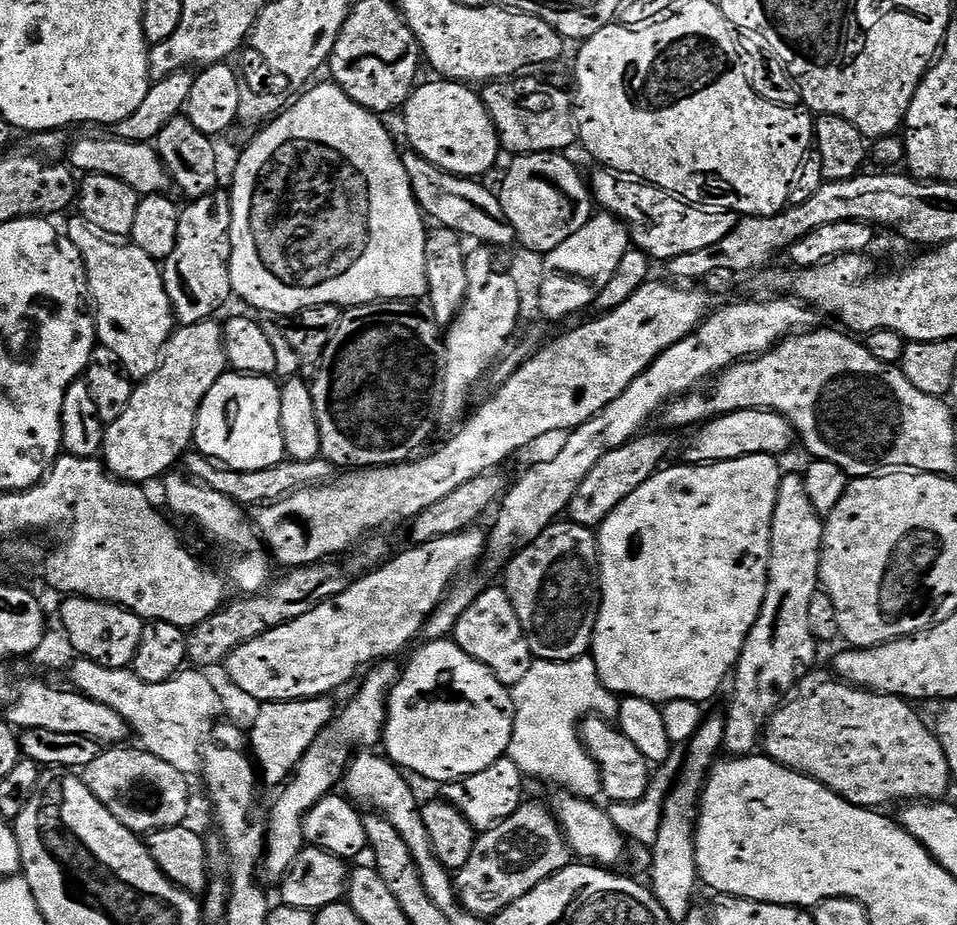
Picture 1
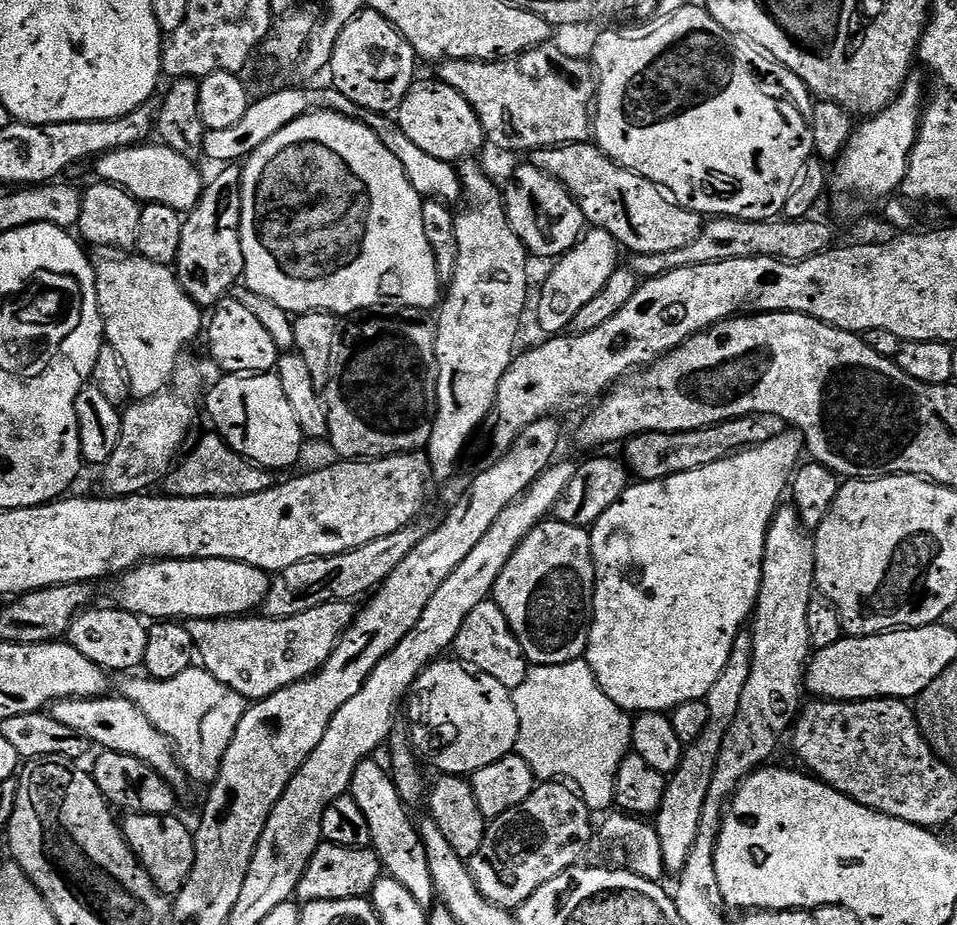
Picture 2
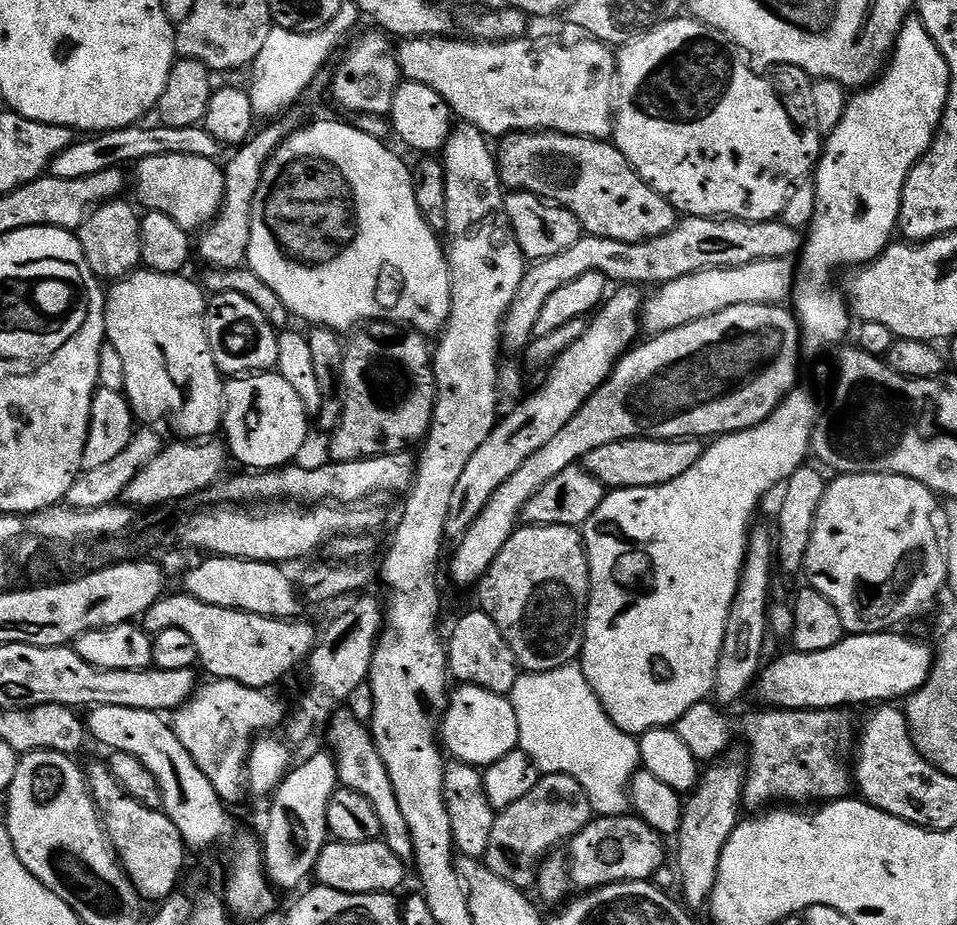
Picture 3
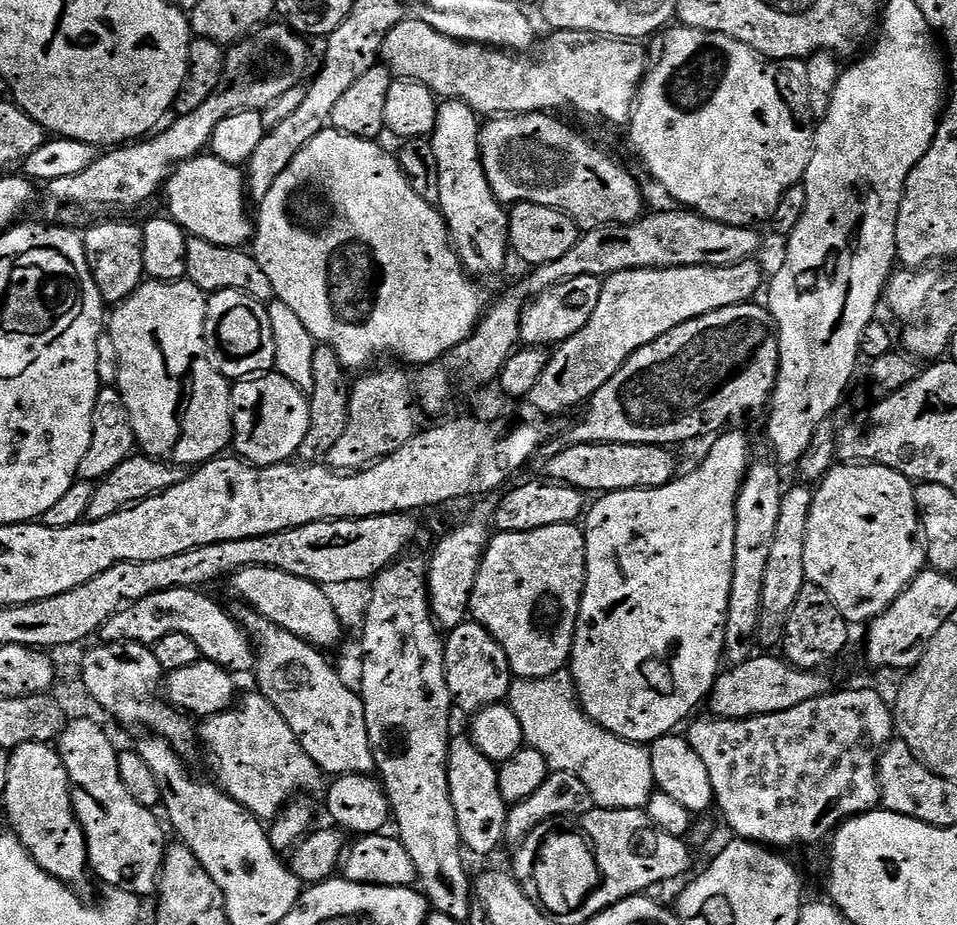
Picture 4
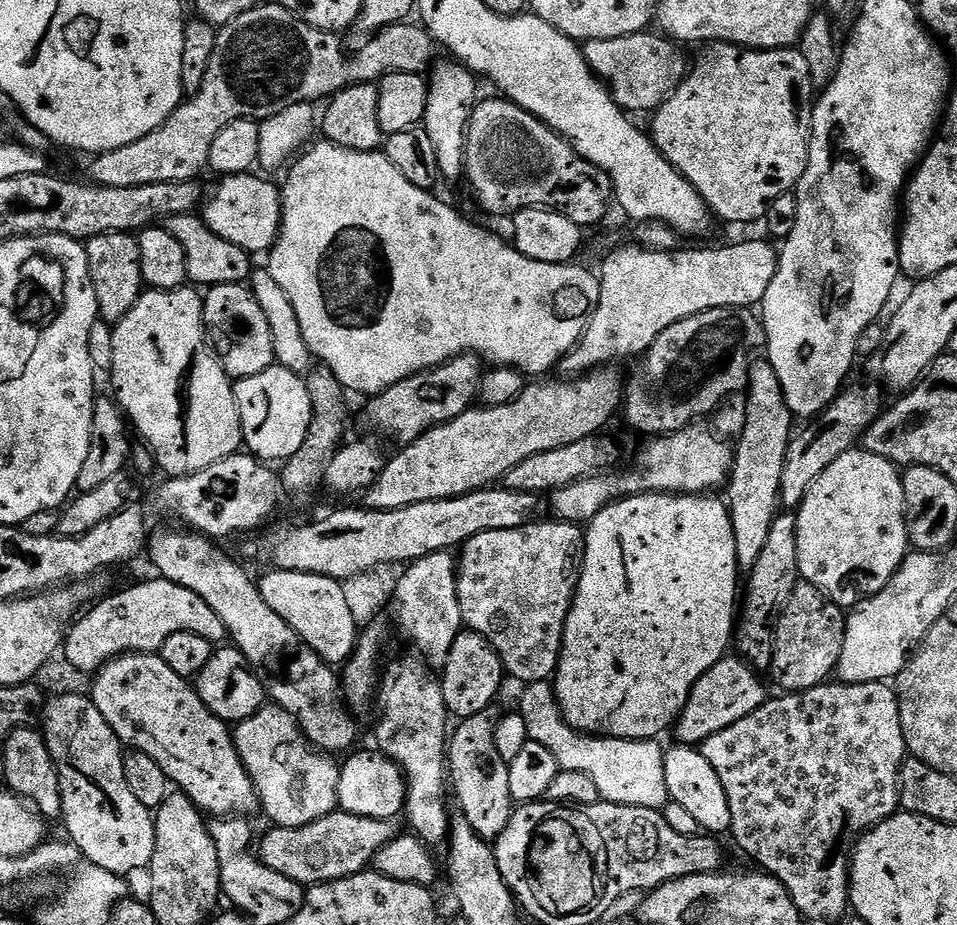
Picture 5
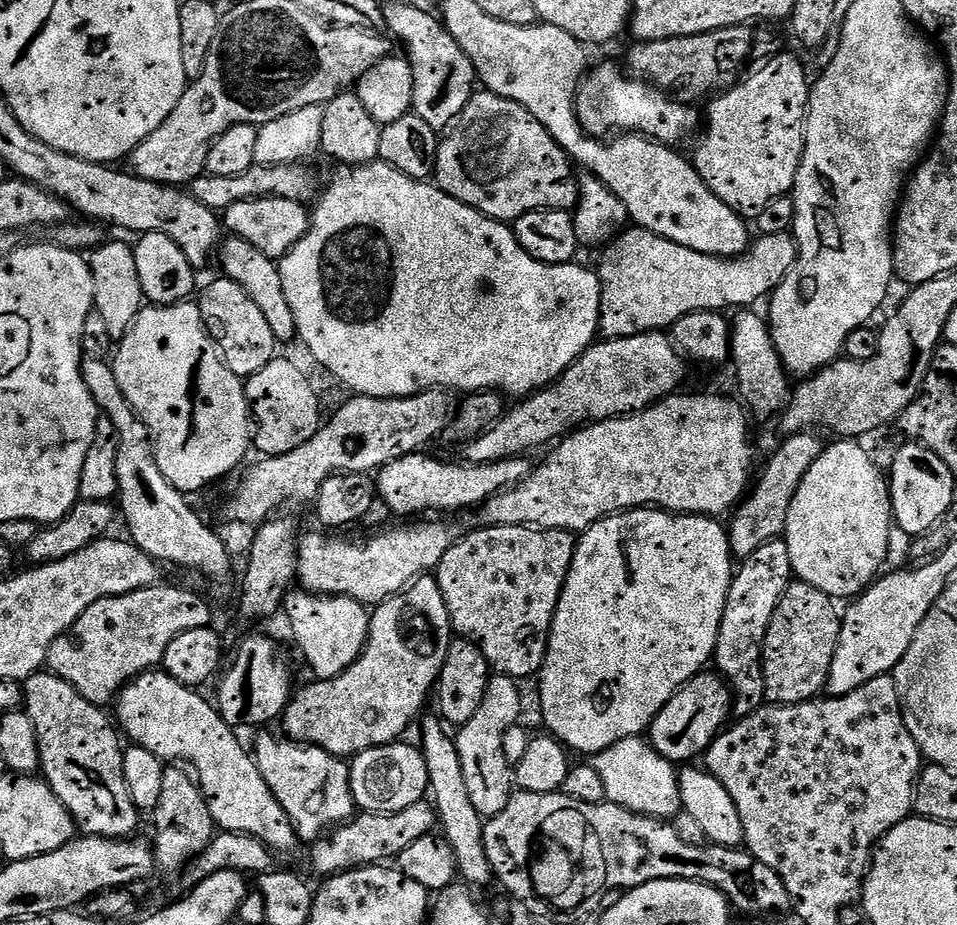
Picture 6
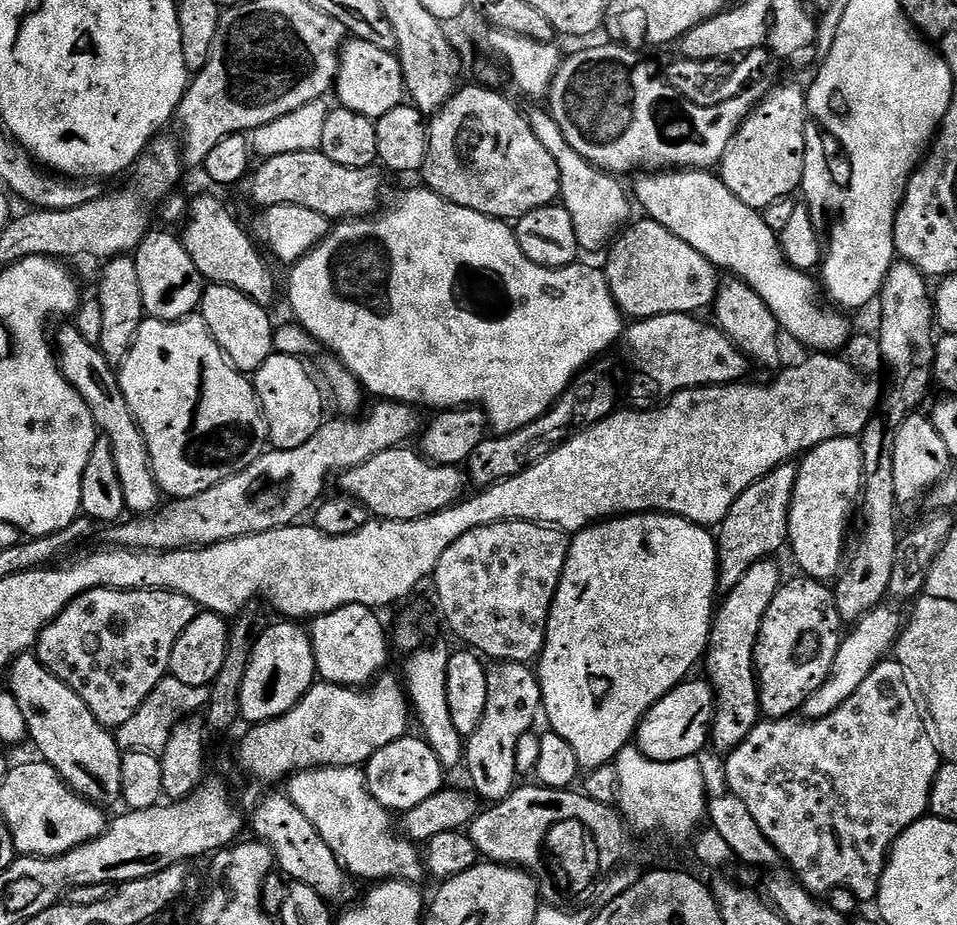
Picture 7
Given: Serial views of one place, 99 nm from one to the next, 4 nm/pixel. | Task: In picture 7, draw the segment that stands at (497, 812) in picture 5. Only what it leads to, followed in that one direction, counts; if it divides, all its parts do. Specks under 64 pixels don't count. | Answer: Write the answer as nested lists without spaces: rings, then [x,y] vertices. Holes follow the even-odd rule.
[[[496,662],[488,668],[486,714],[482,714],[482,726],[478,726],[478,730],[474,730],[474,734],[467,737],[466,740],[466,769],[468,768],[468,776],[472,779],[473,786],[471,785],[471,787],[481,801],[505,800],[518,787],[518,773],[516,771],[518,742],[522,738],[522,734],[533,731],[534,725],[532,723],[535,722],[536,715],[539,717],[541,712],[540,677],[529,665]]]

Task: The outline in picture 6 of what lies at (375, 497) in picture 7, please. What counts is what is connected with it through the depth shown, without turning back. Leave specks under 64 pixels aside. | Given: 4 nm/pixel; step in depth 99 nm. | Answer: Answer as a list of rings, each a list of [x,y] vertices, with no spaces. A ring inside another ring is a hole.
[[[423,451],[415,452],[409,456],[398,458],[394,462],[385,464],[379,469],[375,477],[376,491],[382,504],[385,504],[392,512],[397,512],[400,516],[416,514],[424,510],[444,510],[446,512],[458,512],[462,508],[477,509],[485,501],[498,493],[504,492],[507,488],[512,488],[515,484],[520,484],[532,472],[533,461],[528,461],[527,455],[508,456],[504,460],[495,460],[489,464],[443,464],[440,460],[435,460],[432,456],[424,456]]]

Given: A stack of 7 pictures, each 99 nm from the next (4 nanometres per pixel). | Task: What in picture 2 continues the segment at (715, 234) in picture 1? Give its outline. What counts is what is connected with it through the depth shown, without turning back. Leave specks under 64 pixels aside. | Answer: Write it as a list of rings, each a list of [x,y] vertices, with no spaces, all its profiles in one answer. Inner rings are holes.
[[[595,143],[562,144],[558,148],[542,148],[530,156],[530,163],[538,170],[553,176],[559,184],[578,202],[585,221],[592,228],[606,230],[621,249],[629,248],[632,254],[666,254],[670,250],[680,250],[694,242],[703,231],[706,220],[698,212],[686,210],[669,198],[654,182],[636,176],[630,170],[613,162]]]

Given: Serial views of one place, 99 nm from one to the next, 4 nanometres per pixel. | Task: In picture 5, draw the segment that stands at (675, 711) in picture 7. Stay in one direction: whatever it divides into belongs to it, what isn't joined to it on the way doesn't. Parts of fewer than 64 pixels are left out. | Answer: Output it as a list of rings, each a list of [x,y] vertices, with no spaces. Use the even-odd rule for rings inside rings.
[[[725,655],[698,682],[694,682],[694,690],[690,690],[690,698],[686,698],[686,706],[680,711],[674,725],[676,740],[689,746],[703,745],[706,738],[718,734],[718,730],[726,730],[726,726],[734,726],[734,722],[742,722],[754,710],[758,710],[769,699],[770,692],[764,689],[759,680],[757,669],[735,655]]]

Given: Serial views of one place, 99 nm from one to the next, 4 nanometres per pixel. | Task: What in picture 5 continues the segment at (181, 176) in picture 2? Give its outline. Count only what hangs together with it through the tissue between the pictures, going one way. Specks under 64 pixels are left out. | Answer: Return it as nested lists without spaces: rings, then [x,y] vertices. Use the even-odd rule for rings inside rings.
[[[245,174],[242,176],[226,176],[219,182],[220,185],[216,189],[211,189],[210,195],[207,197],[206,203],[202,208],[202,218],[206,222],[206,226],[210,226],[210,230],[214,230],[214,234],[218,234],[218,238],[224,238],[226,242],[234,242],[234,246],[242,246],[242,250],[246,250],[250,254],[267,254],[272,251],[272,247],[276,244],[276,240],[280,237],[280,223],[282,222],[282,214],[284,213],[284,201],[282,192],[279,187],[276,188],[263,175]]]

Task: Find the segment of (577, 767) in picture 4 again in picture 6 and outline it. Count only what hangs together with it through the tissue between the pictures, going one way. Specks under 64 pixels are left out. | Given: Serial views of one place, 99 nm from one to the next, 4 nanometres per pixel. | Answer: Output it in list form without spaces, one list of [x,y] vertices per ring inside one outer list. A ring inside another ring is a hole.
[[[639,736],[626,738],[591,757],[590,763],[604,782],[605,797],[619,808],[654,816],[657,820],[671,821],[680,815],[682,805],[677,765],[661,758],[647,739]]]

